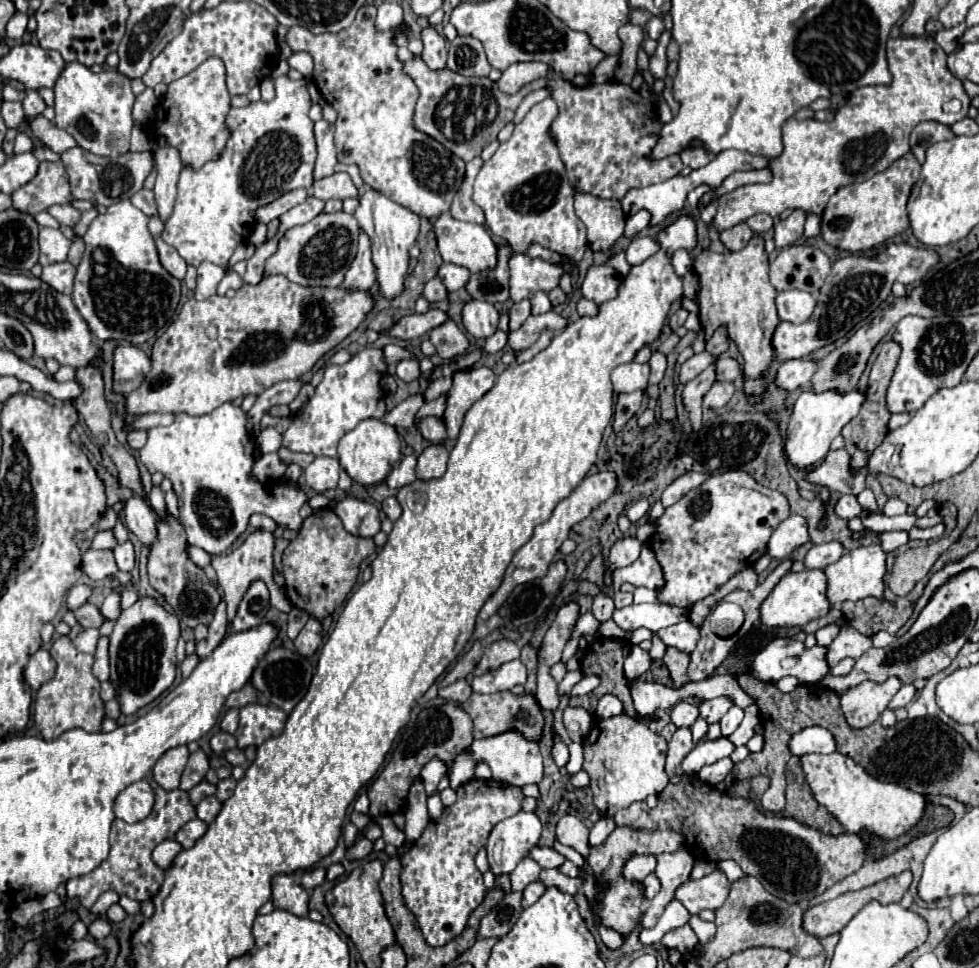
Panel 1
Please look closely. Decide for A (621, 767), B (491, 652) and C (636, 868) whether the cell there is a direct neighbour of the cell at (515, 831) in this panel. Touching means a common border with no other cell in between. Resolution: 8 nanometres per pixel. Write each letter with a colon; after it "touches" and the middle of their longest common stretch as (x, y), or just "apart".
A: apart
B: apart
C: apart

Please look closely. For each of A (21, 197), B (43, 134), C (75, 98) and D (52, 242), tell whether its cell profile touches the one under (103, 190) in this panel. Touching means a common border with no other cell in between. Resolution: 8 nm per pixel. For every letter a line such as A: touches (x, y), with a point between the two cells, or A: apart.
A: touches (68, 178)
B: touches (68, 148)
C: touches (100, 155)
D: apart

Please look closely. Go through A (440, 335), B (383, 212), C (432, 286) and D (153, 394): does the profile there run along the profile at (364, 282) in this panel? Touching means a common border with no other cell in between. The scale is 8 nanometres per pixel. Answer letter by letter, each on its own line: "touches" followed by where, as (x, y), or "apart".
A: apart
B: touches (371, 254)
C: apart
D: touches (352, 291)

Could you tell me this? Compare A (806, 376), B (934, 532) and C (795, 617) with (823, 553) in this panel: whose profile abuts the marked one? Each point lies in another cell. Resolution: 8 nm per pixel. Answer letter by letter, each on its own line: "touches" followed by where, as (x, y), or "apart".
A: apart
B: apart
C: touches (815, 568)

